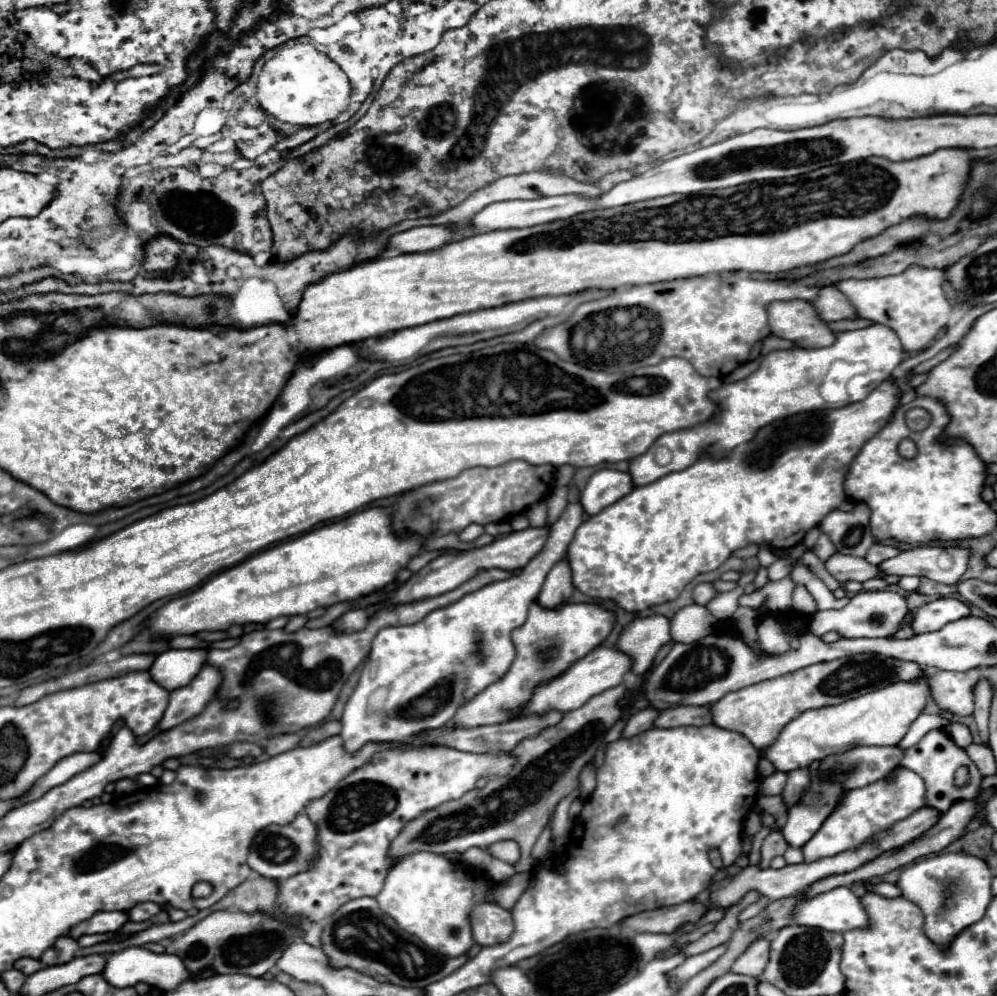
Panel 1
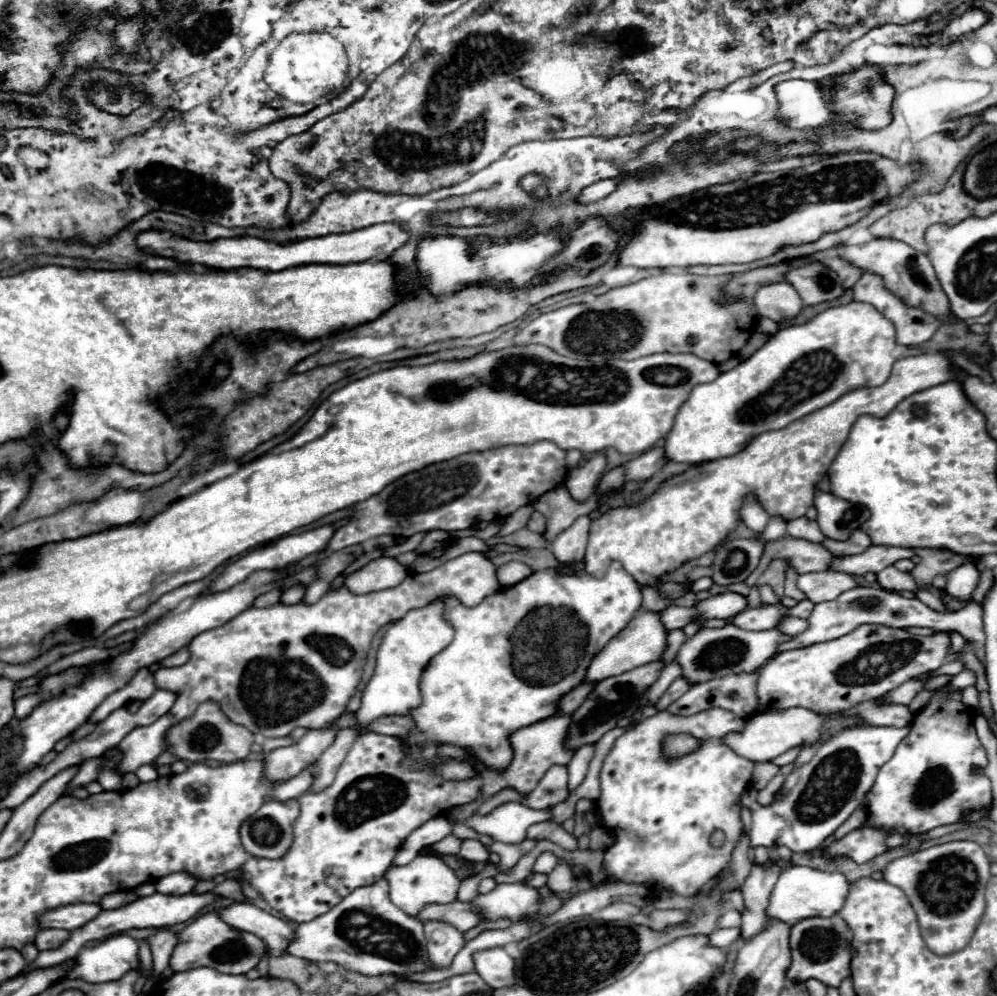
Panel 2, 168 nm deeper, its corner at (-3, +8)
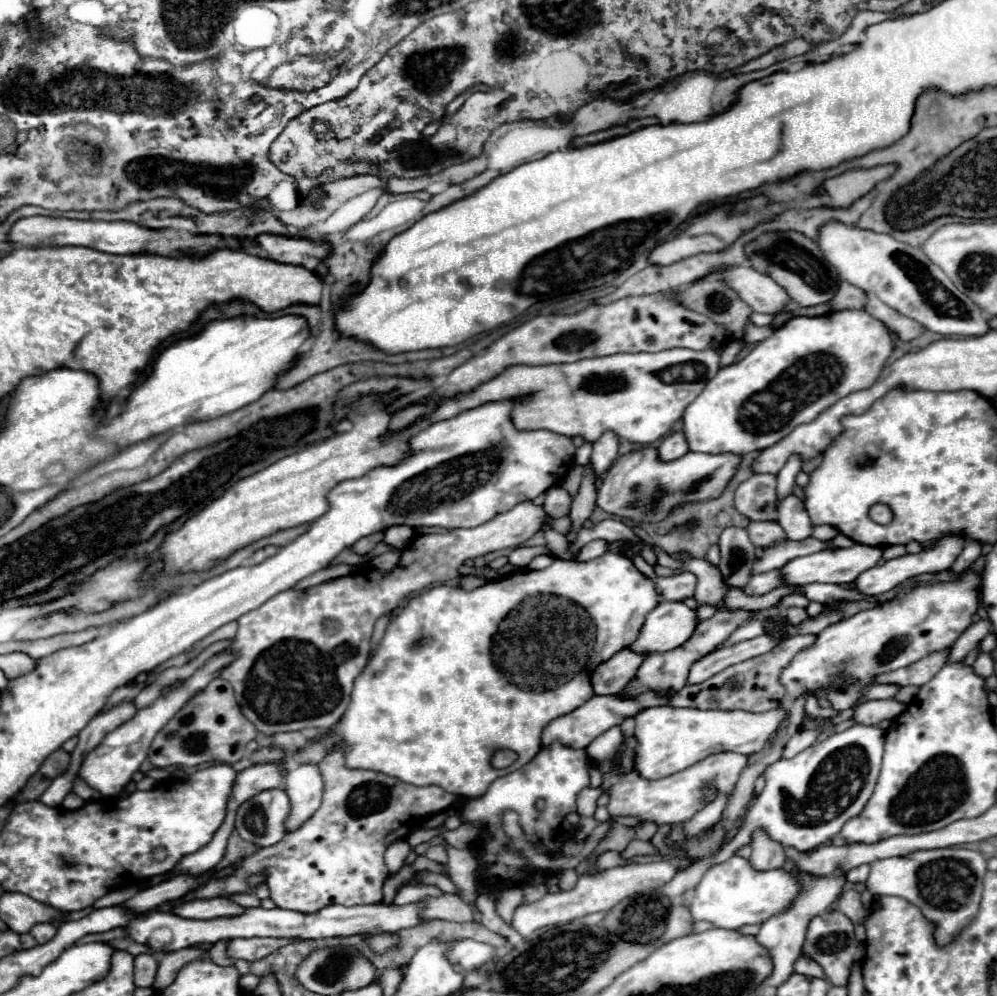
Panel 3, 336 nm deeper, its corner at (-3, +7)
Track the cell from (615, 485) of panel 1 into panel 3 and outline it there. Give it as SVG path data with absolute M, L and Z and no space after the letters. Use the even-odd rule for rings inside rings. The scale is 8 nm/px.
M675 432L675 434L667 436L657 450L659 450L659 460L663 460L663 462L677 460L677 458L681 458L683 454L689 452L687 442L685 442L685 438L683 438L681 432Z

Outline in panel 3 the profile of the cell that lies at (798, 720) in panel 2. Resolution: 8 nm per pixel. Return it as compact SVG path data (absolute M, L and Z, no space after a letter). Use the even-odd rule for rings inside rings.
M671 706L647 708L641 714L637 714L635 768L643 778L655 780L655 778L665 778L669 774L681 772L693 766L695 762L717 752L739 752L751 756L765 748L765 744L771 740L775 730L787 718L789 712L781 706L759 714L751 714L743 710L735 710L735 712L691 710L691 708L679 710Z

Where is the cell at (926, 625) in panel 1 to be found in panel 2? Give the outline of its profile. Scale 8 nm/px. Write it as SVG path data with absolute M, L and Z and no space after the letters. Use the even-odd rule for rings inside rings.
M965 563L953 571L949 571L945 575L947 579L947 585L945 585L945 591L955 597L955 599L971 599L973 595L973 589L977 587L977 581L979 581L979 571L975 567L975 563Z

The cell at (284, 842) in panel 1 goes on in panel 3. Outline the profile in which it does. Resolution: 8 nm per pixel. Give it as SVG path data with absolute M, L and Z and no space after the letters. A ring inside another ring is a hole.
M265 790L239 806L235 830L245 842L257 848L273 846L285 836L289 812L291 802L283 790Z

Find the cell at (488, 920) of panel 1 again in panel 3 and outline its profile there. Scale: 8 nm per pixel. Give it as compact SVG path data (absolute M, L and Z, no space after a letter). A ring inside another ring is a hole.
M413 902L405 906L397 904L369 904L369 906L327 906L319 910L319 914L295 914L293 910L283 910L283 908L273 908L273 910L263 910L263 908L247 908L243 916L235 918L215 918L215 920L187 920L179 918L177 914L161 914L161 912L151 912L151 916L135 918L131 926L127 926L129 936L137 944L147 944L153 954L167 954L173 950L189 948L195 944L213 944L223 938L251 938L251 936L291 936L291 938L331 938L331 936L353 936L353 934L363 934L363 932L399 932L403 928L413 928L419 924L429 922L427 918L421 916L423 908Z

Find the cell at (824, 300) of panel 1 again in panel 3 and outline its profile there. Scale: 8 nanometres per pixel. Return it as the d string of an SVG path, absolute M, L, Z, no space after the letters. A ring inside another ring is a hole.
M795 232L763 234L761 238L747 244L745 248L753 268L759 270L761 274L767 274L777 284L781 284L789 292L791 300L795 300L799 306L817 306L817 304L829 302L839 288L837 270L815 250L819 250L815 242Z

